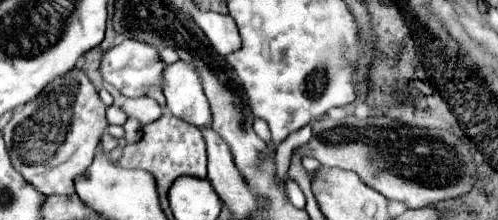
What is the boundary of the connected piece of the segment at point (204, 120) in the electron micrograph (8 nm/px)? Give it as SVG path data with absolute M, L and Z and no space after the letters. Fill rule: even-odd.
M184 60L170 64L164 72L162 92L166 96L168 110L176 118L196 128L206 128L212 124L212 112L202 92L200 72L194 64L186 64Z

